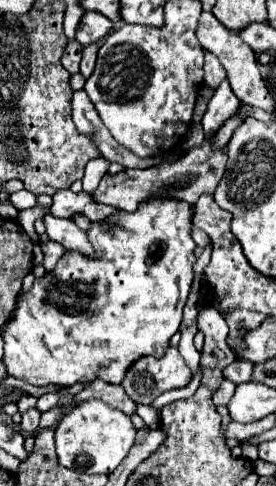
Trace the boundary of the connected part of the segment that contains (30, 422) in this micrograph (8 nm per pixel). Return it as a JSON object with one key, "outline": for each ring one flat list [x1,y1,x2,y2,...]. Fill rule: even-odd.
{"outline":[[28,409,26,413,22,413,22,431,28,431,28,433,34,433,38,431,38,423,40,423,40,411,38,409]]}

